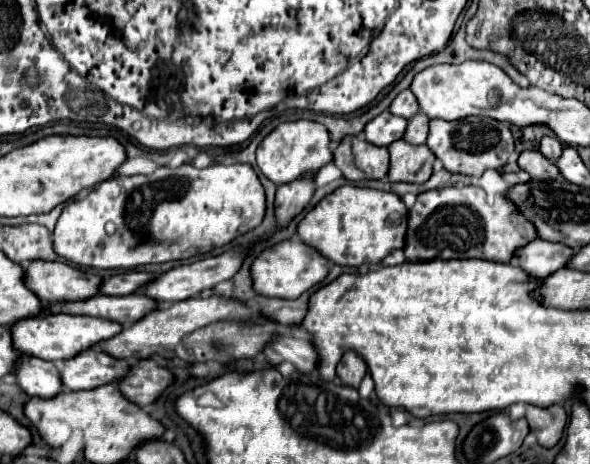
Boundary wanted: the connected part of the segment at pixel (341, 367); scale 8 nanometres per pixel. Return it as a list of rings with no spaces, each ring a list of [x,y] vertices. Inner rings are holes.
[[[345,352],[343,360],[337,364],[337,378],[341,380],[341,384],[359,388],[365,374],[367,374],[365,362],[355,352]]]

